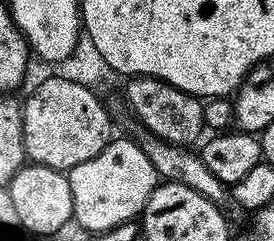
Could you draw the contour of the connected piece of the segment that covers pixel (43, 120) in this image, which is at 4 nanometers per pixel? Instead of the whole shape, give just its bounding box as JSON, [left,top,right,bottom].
[21,77,111,173]

